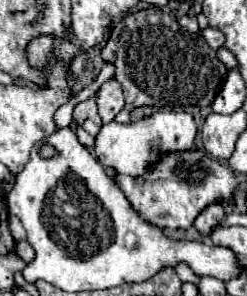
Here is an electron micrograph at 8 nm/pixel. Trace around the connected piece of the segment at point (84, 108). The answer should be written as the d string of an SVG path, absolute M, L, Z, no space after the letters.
M92 96L86 102L80 102L78 106L75 106L72 118L74 118L74 124L82 124L88 118L94 120L96 124L100 124L100 116L96 112L96 96Z

